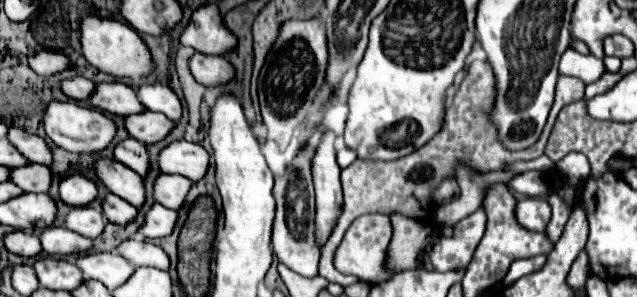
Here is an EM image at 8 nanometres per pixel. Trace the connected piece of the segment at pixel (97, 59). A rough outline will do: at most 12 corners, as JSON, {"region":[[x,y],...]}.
{"region":[[83,16],[85,60],[111,76],[141,80],[151,54],[123,22]]}

